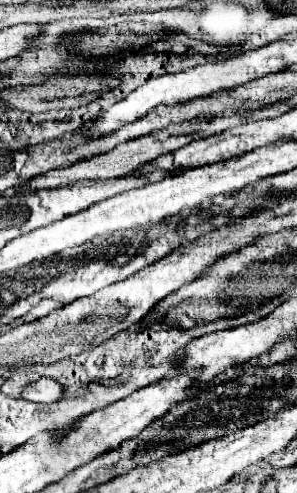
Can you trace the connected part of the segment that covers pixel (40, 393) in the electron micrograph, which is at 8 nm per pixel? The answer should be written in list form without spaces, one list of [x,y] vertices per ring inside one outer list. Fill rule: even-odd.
[[[38,378],[30,384],[26,384],[20,396],[28,402],[52,404],[58,400],[58,394],[62,394],[62,390],[58,390],[58,384],[52,378]]]

